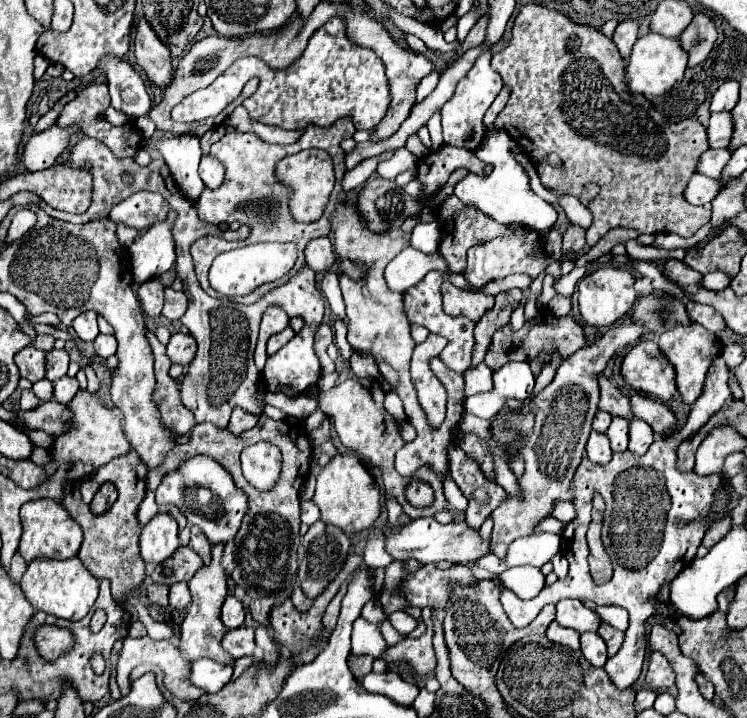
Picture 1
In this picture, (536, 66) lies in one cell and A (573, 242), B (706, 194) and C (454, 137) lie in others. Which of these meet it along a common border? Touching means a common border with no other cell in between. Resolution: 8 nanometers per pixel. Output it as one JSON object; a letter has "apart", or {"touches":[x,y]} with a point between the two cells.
{"A":{"touches":[585,236]},"B":{"touches":[685,190]},"C":{"touches":[496,71]}}

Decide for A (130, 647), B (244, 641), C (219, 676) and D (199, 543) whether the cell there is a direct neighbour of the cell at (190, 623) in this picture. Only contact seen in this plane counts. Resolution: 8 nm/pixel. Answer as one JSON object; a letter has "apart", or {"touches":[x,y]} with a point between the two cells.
{"A":{"touches":[183,655]},"B":{"touches":[225,649]},"C":{"touches":[213,659]},"D":{"touches":[210,556]}}

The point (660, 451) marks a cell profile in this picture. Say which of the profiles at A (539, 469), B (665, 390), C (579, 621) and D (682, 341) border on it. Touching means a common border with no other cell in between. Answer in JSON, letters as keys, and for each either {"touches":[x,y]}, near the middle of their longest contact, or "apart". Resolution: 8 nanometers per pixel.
{"A":{"touches":[572,478]},"B":"apart","C":{"touches":[568,598]},"D":{"touches":[704,378]}}

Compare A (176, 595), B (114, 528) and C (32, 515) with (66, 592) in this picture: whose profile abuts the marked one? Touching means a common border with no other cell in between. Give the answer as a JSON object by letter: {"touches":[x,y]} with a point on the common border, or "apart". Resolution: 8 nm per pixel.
{"A":"apart","B":{"touches":[87,568]},"C":{"touches":[53,558]}}

